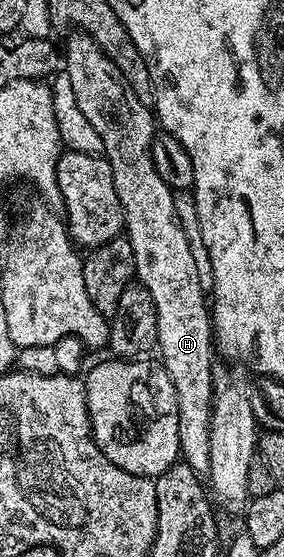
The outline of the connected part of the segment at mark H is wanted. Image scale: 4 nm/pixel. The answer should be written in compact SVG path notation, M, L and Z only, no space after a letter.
M72 33L68 44L63 44L64 70L70 73L71 84L77 98L78 107L94 125L98 136L102 137L104 146L102 155L112 167L114 189L118 193L118 201L124 210L126 237L130 241L130 249L134 249L135 278L140 286L145 287L154 297L154 309L158 317L158 337L156 347L170 381L174 381L174 389L178 400L179 443L183 462L201 475L209 469L209 421L212 418L212 367L214 364L214 328L210 318L210 303L206 291L199 283L198 268L195 265L190 243L179 223L176 212L176 198L172 188L158 177L151 157L152 140L158 134L158 123L154 118L153 108L142 105L134 93L134 89L126 81L126 77L110 61L102 48L86 34Z

